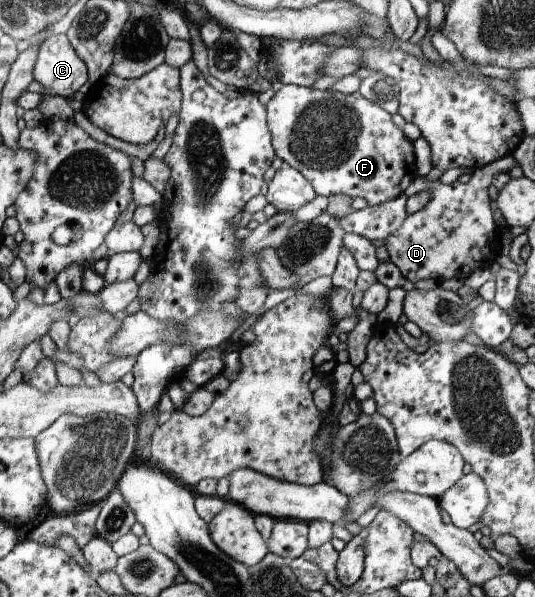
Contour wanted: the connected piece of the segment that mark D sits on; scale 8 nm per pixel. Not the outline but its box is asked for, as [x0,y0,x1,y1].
[384,154,517,280]

